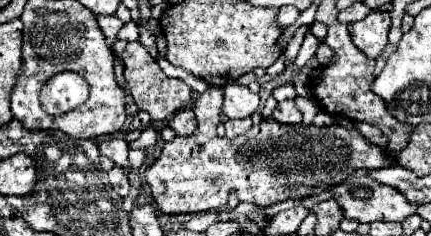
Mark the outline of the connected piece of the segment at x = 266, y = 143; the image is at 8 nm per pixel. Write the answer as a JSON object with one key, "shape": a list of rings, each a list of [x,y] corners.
{"shape":[[[208,87],[194,103],[198,127],[188,137],[174,137],[162,145],[160,157],[144,169],[144,181],[154,203],[162,213],[198,213],[226,207],[234,191],[240,201],[254,203],[260,209],[272,207],[284,199],[298,199],[326,191],[346,179],[354,169],[378,169],[394,165],[392,157],[370,143],[356,129],[314,125],[282,125],[262,121],[236,139],[216,135],[222,107],[222,87]]]}

